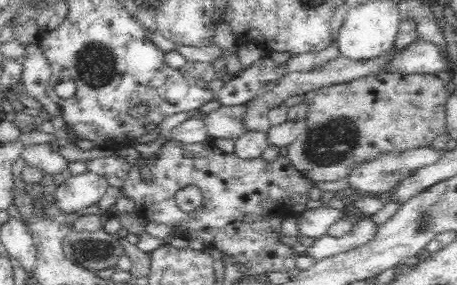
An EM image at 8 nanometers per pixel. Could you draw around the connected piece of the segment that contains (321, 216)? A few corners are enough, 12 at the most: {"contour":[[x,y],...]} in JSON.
{"contour":[[309,208],[292,214],[303,237],[322,237],[338,217],[358,218],[345,208]]}

